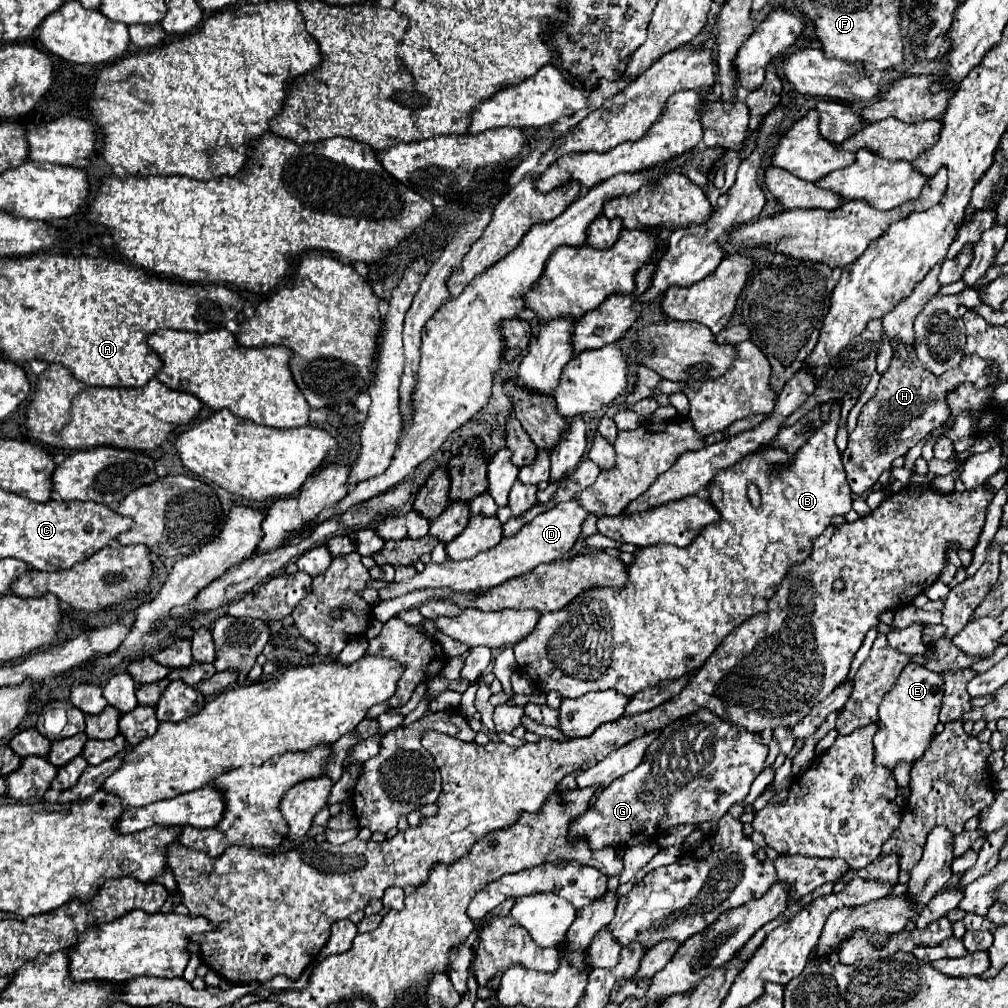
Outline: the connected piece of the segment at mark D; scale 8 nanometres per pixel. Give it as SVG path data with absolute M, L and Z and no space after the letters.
M566 501L560 503L552 509L548 509L546 513L536 515L530 523L522 525L522 529L512 535L512 537L504 537L496 547L492 547L490 551L478 553L472 559L466 561L454 561L454 559L446 559L444 563L426 563L422 573L416 573L412 579L408 581L392 581L388 587L378 591L378 601L388 601L400 595L406 595L410 591L416 589L450 589L454 593L468 593L468 591L478 591L478 589L490 589L496 587L500 583L504 583L506 579L518 577L530 569L534 569L540 563L550 563L554 559L560 559L562 555L566 555L574 543L580 537L580 525L586 519L586 511L576 503L576 501Z

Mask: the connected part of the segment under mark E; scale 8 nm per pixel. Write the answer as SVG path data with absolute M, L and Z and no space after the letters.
M908 663L902 669L896 685L884 695L878 707L880 721L878 733L874 735L874 749L876 749L874 761L878 765L894 769L898 761L914 763L916 759L920 759L932 741L934 727L938 725L942 697L944 697L942 675L928 671L918 663Z

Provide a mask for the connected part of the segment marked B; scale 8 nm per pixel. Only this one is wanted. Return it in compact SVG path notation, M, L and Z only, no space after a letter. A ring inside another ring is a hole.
M832 403L830 421L822 423L822 427L792 457L782 449L762 445L732 467L718 471L706 487L710 503L720 513L718 523L704 527L698 533L698 539L684 549L664 543L636 549L634 559L628 565L628 581L622 589L592 587L560 611L544 613L532 635L514 645L520 669L526 671L544 693L556 689L562 697L570 699L604 689L616 689L618 693L632 697L646 687L658 685L662 679L678 679L700 669L718 647L720 637L726 637L750 615L768 611L768 599L776 593L788 569L810 555L812 539L830 525L834 515L846 515L852 509L852 493L838 447L834 445L838 419L840 403ZM748 483L754 483L760 491L758 507L754 507L746 495Z

